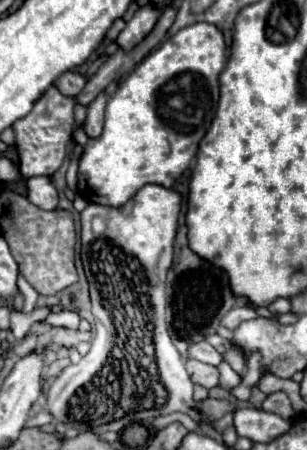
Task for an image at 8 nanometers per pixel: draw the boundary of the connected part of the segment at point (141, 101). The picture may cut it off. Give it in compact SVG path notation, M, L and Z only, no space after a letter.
M198 22L182 28L162 46L150 52L128 80L116 90L106 104L104 132L96 140L88 140L84 154L78 164L78 192L96 204L122 206L132 198L144 184L160 184L172 188L178 176L190 166L198 142L210 128L218 104L218 76L228 62L224 34L208 22Z

